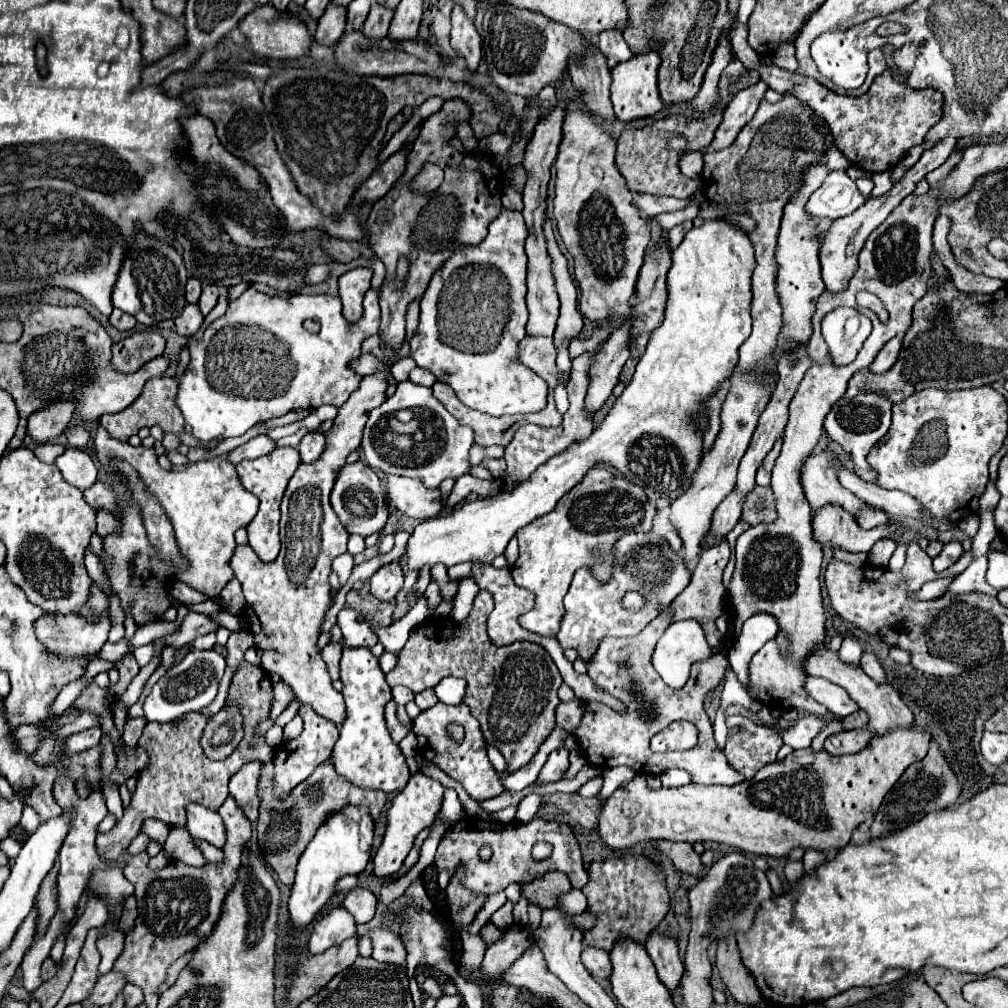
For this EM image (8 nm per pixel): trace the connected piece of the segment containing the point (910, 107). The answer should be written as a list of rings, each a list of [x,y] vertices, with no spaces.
[[[738,19],[733,23],[729,37],[733,54],[749,70],[758,70],[760,78],[780,94],[794,94],[798,100],[806,102],[818,116],[822,116],[834,136],[836,146],[848,156],[848,160],[864,172],[876,174],[886,172],[896,166],[910,148],[920,146],[926,140],[928,130],[942,118],[942,94],[934,88],[914,90],[906,82],[900,82],[888,68],[882,76],[874,78],[870,90],[864,96],[842,96],[826,86],[818,84],[810,76],[790,74],[776,64],[763,65],[759,55],[747,42],[748,27]]]

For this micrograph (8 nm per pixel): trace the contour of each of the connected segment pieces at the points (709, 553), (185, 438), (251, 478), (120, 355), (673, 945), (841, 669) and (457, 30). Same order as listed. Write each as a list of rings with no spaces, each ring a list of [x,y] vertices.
[[[722,538],[722,542],[718,542],[718,546],[704,548],[702,554],[700,554],[700,560],[698,560],[698,566],[692,572],[690,584],[672,602],[674,620],[686,620],[686,618],[698,620],[702,624],[704,632],[706,632],[706,638],[708,638],[710,646],[718,646],[718,642],[720,642],[720,632],[716,630],[714,620],[724,612],[726,588],[722,586],[722,572],[724,572],[728,560],[730,560],[730,546],[728,546],[726,538]]]
[[[160,376],[160,378],[152,378],[150,382],[146,382],[142,394],[122,412],[118,414],[106,414],[100,418],[100,424],[108,430],[108,434],[116,440],[122,440],[122,442],[128,442],[130,436],[138,434],[140,428],[144,426],[160,426],[164,432],[174,432],[180,436],[180,440],[190,446],[190,448],[200,448],[202,444],[192,436],[192,434],[186,434],[184,432],[184,420],[182,420],[182,414],[178,410],[178,406],[174,404],[174,396],[176,396],[176,380],[174,378],[168,378],[168,376]]]
[[[288,446],[288,448],[274,448],[270,454],[260,456],[256,460],[242,460],[236,466],[236,472],[238,472],[242,486],[246,490],[250,490],[260,500],[258,514],[254,516],[254,522],[250,522],[250,526],[248,526],[248,538],[250,538],[250,546],[254,548],[258,558],[264,562],[272,562],[280,552],[280,538],[278,538],[280,500],[282,500],[286,484],[288,484],[288,480],[294,474],[298,464],[300,464],[300,452],[292,446]]]
[[[158,332],[132,334],[112,348],[112,364],[118,372],[136,372],[150,358],[156,358],[164,350],[164,338]]]
[[[652,932],[646,940],[646,950],[658,970],[658,978],[666,984],[666,988],[676,988],[684,972],[678,942],[668,934]]]
[[[826,636],[824,644],[802,660],[802,668],[804,668],[808,674],[822,676],[822,678],[826,678],[826,680],[830,680],[830,682],[846,688],[846,692],[856,700],[856,704],[868,712],[868,716],[870,716],[868,728],[874,730],[876,734],[882,734],[882,732],[886,732],[886,730],[890,730],[890,728],[894,728],[894,726],[910,726],[910,724],[914,722],[912,712],[906,708],[906,704],[902,702],[900,694],[892,688],[892,684],[890,684],[888,680],[882,682],[882,684],[878,684],[878,682],[874,682],[862,668],[850,666],[850,664],[842,662],[842,660],[838,658],[838,652],[834,652],[828,642],[830,642],[830,638]]]
[[[456,4],[451,13],[450,45],[465,59],[470,71],[477,70],[482,58],[480,34],[460,4]]]

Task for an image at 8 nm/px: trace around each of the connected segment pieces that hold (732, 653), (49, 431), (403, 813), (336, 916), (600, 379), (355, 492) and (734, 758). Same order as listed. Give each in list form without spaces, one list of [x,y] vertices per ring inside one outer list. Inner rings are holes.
[[[766,612],[754,614],[742,624],[736,644],[730,646],[728,650],[728,662],[732,670],[738,674],[742,684],[748,682],[748,664],[752,656],[776,634],[778,634],[778,620]]]
[[[60,400],[50,404],[46,410],[38,410],[28,418],[28,434],[36,444],[52,442],[68,428],[74,414],[74,404]]]
[[[414,772],[410,776],[410,782],[406,784],[404,790],[398,792],[398,796],[392,802],[392,808],[388,810],[388,828],[384,834],[384,840],[374,856],[374,874],[376,876],[392,876],[402,868],[404,858],[408,856],[410,848],[414,846],[414,840],[418,836],[420,830],[424,830],[426,826],[430,826],[440,810],[442,804],[442,784],[422,772]]]
[[[336,908],[314,924],[314,932],[310,936],[308,950],[314,956],[322,954],[326,948],[340,944],[354,934],[356,934],[354,918],[344,908]]]
[[[626,322],[622,328],[614,330],[610,340],[602,346],[596,354],[590,370],[590,388],[586,396],[586,410],[596,412],[612,394],[614,386],[618,384],[620,370],[630,356],[630,342],[632,342],[632,322]]]
[[[362,460],[354,464],[346,464],[338,470],[336,482],[330,494],[330,502],[340,522],[346,526],[350,534],[360,534],[366,538],[370,534],[378,534],[388,522],[388,498],[386,498],[386,492],[382,490],[382,482],[378,474],[370,470],[370,466],[366,466]]]
[[[728,716],[728,742],[724,748],[730,766],[744,774],[746,780],[768,762],[776,760],[782,746],[782,734],[774,728],[756,724],[744,716]]]

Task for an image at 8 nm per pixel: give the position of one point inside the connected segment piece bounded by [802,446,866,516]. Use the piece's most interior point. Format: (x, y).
(819, 479)

